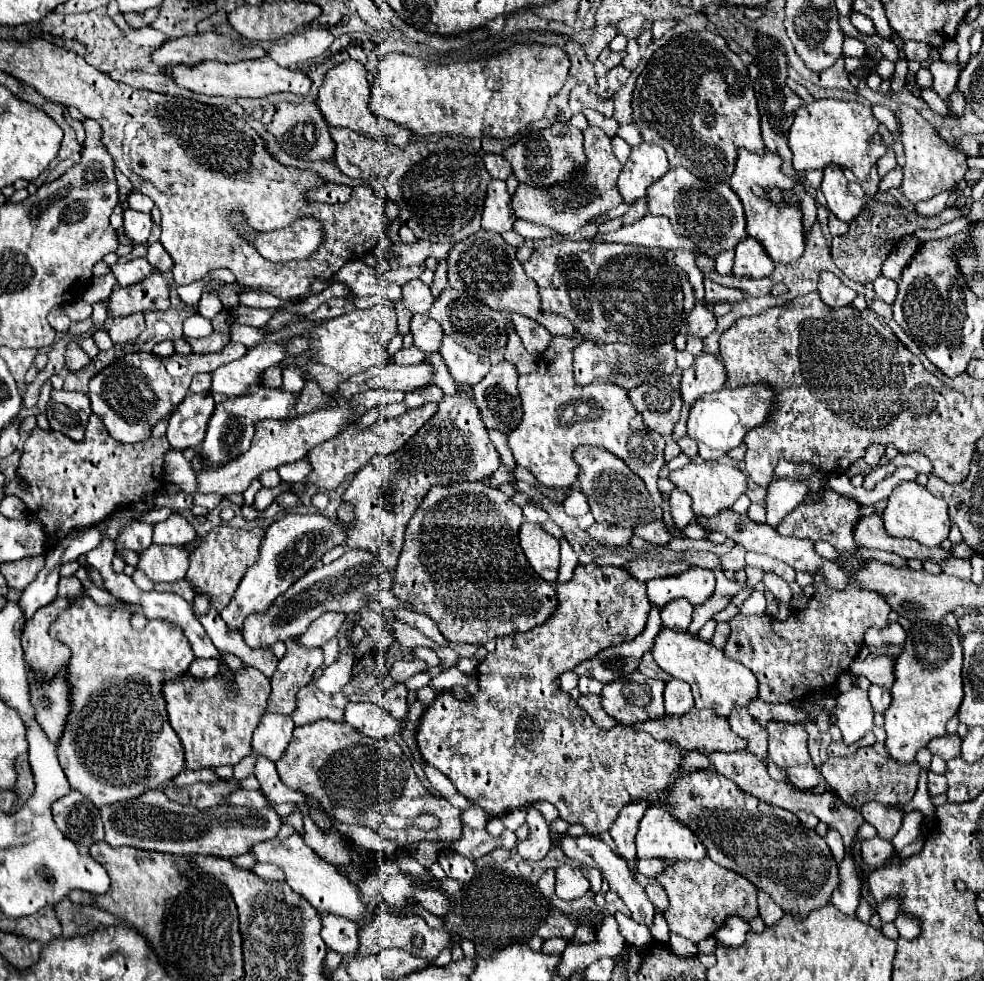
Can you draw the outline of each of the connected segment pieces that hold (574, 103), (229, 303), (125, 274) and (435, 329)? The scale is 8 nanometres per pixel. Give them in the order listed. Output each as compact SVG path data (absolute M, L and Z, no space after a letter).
M577 85L569 93L569 107L573 113L581 113L583 109L593 109L603 113L605 117L613 115L613 99L601 99L589 91L587 85Z
M233 283L233 285L223 285L215 295L221 299L221 303L223 303L227 309L231 309L231 307L239 305L239 293L243 293L243 291L247 291L247 289L249 289L249 287L241 285L241 283Z
M141 257L141 259L133 259L133 261L125 263L125 265L113 265L111 271L115 273L117 283L125 287L125 285L133 285L133 283L143 281L149 273L153 273L153 267L151 267L151 263L147 259Z
M415 313L411 317L411 335L413 335L415 347L419 347L423 353L435 353L435 351L439 351L439 345L443 339L443 329L429 315Z

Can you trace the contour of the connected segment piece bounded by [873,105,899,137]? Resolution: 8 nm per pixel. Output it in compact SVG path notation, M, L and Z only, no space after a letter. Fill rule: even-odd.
M873 105L873 115L889 129L889 133L893 137L899 137L899 121L893 111L889 111L887 107L881 107L881 105Z

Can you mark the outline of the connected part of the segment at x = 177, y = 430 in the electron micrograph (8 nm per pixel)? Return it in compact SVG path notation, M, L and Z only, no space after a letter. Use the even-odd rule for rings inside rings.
M193 393L183 399L183 403L171 413L167 425L167 441L173 449L183 451L187 447L197 447L207 429L207 421L215 409L211 393Z

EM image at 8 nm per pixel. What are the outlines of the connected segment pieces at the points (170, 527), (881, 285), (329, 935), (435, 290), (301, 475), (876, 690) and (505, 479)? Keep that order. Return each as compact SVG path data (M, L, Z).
M173 513L167 521L161 521L155 525L153 533L153 543L157 545L185 545L195 539L195 529L189 525L185 517L179 513Z
M877 277L873 281L873 287L875 287L875 295L885 301L885 303L893 303L895 301L895 295L897 295L897 283L893 283L891 279L885 279L885 277Z
M323 913L321 937L329 949L341 953L343 957L353 955L359 949L357 931L359 925L355 925L353 921L347 921L345 917L335 917L331 913Z
M441 259L441 261L439 261L439 267L435 269L435 279L433 279L433 283L431 283L431 293L433 293L433 297L437 299L445 287L447 287L447 263L445 263L445 259Z
M303 457L303 459L299 459L299 461L294 463L279 466L277 472L281 475L283 481L287 481L287 483L297 483L297 481L305 481L307 475L311 473L311 469L313 469L313 467L311 467L309 459Z
M871 685L869 687L869 701L871 701L871 707L875 713L885 713L887 707L891 705L891 693L889 693L889 689Z
M502 466L493 474L493 477L488 479L486 482L490 487L497 488L501 484L515 483L515 481L517 481L517 477L515 477L515 471L513 471L513 469L508 471Z

